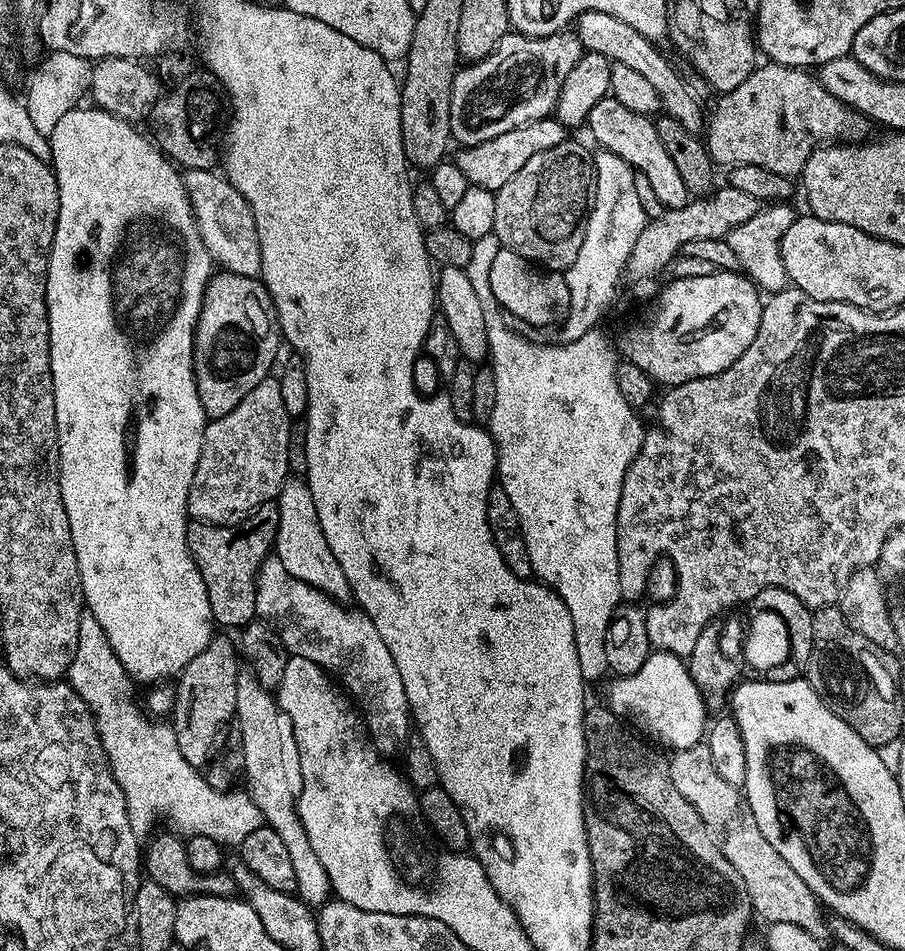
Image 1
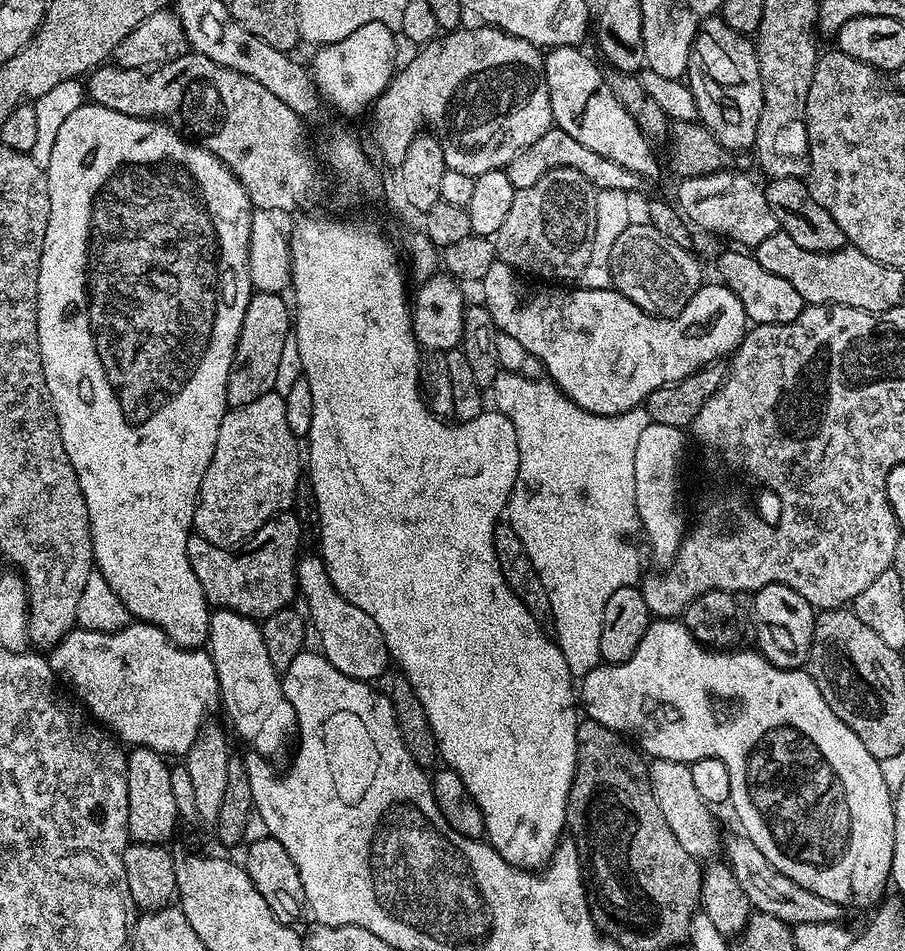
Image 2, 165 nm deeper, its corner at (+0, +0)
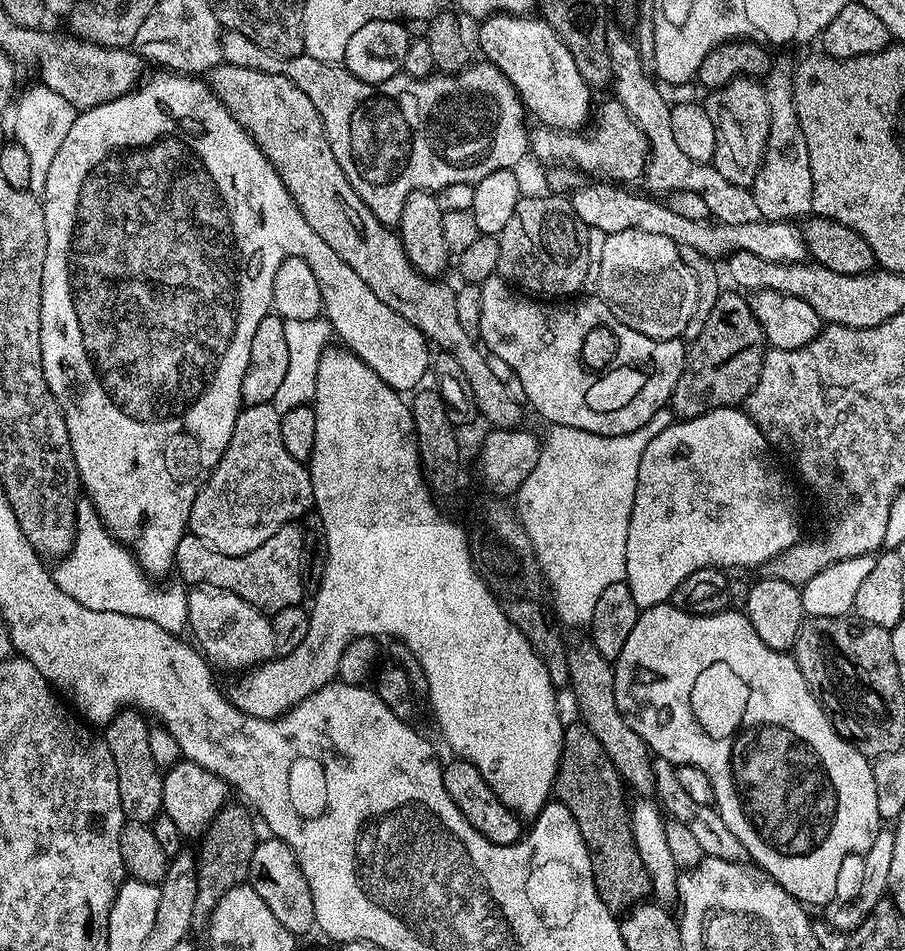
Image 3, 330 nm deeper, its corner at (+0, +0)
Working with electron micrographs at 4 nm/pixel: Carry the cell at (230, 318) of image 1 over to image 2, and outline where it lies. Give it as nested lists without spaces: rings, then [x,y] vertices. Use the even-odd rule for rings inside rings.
[[[256,292],[250,306],[246,306],[246,318],[242,318],[242,330],[236,343],[236,353],[230,366],[228,379],[228,407],[241,408],[264,392],[277,387],[280,363],[284,360],[284,347],[289,347],[290,333],[294,328],[294,316],[290,304],[279,292]]]

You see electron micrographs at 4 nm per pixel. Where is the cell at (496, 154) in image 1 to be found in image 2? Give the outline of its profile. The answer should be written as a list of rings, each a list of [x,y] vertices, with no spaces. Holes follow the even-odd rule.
[[[553,127],[538,142],[526,146],[511,160],[507,166],[507,174],[515,189],[534,186],[542,174],[546,174],[555,168],[573,168],[578,170],[592,183],[592,187],[599,190],[622,190],[629,194],[635,194],[640,187],[646,184],[644,177],[634,174],[634,170],[626,170],[626,166],[618,166],[618,162],[610,162],[610,158],[602,158],[602,154],[594,154],[587,146],[582,146],[582,142],[577,142],[570,138],[563,130]]]

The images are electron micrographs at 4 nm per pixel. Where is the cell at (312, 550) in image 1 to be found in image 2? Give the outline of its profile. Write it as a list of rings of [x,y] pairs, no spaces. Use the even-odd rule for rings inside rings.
[[[318,554],[303,555],[296,566],[297,591],[305,600],[308,608],[309,623],[314,626],[320,640],[321,653],[336,670],[342,671],[347,677],[365,682],[375,681],[390,665],[388,647],[378,627],[378,622],[366,614],[364,610],[346,602],[330,582],[324,560]]]

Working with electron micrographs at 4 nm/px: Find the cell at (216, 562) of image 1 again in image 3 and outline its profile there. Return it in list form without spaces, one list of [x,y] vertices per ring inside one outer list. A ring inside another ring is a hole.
[[[299,523],[283,524],[258,550],[250,550],[250,554],[227,556],[212,551],[197,536],[186,534],[182,542],[178,542],[174,572],[185,585],[195,586],[209,584],[218,586],[227,592],[238,594],[250,606],[271,614],[300,604],[304,596],[304,576],[300,573],[300,563],[304,560],[304,532]]]

